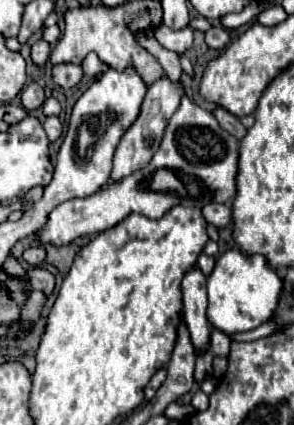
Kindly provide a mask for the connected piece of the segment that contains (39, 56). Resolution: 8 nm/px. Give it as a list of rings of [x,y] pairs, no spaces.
[[[40,38],[40,40],[32,46],[32,60],[34,60],[36,64],[44,64],[44,62],[48,60],[48,56],[50,56],[50,44]]]

